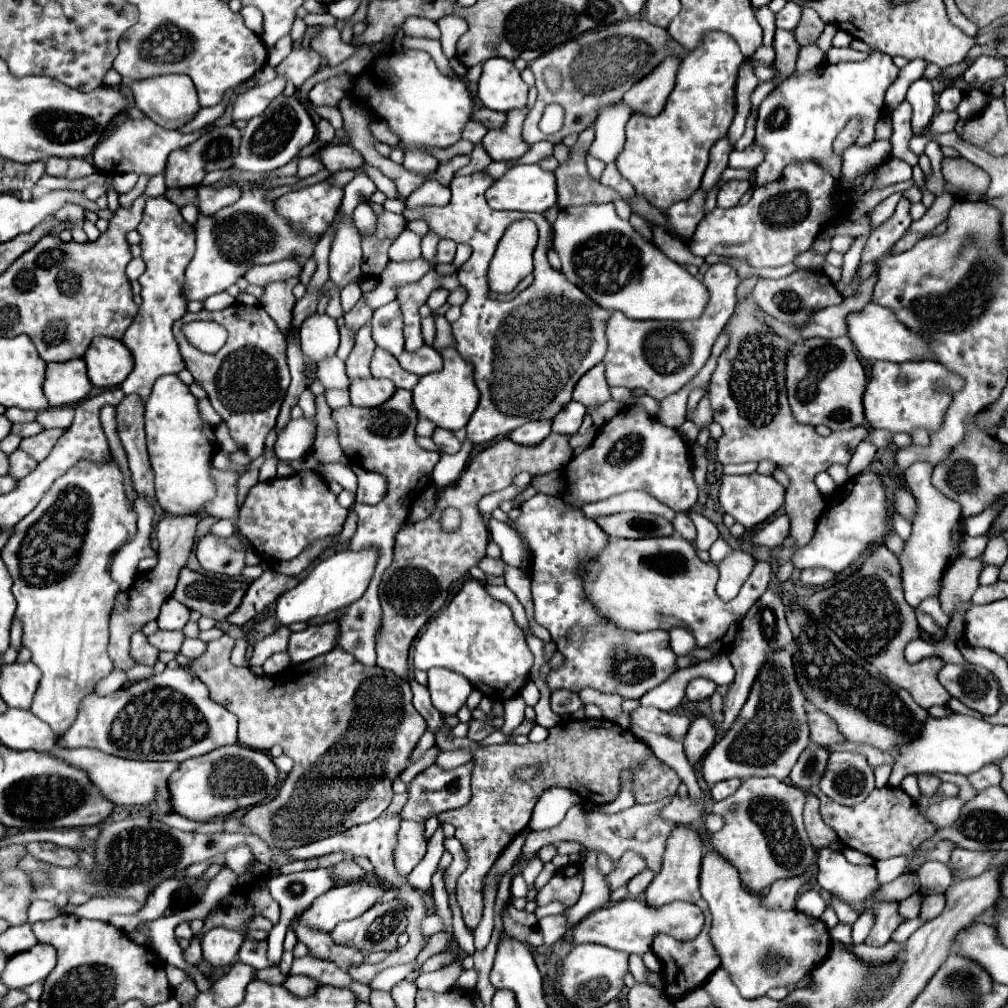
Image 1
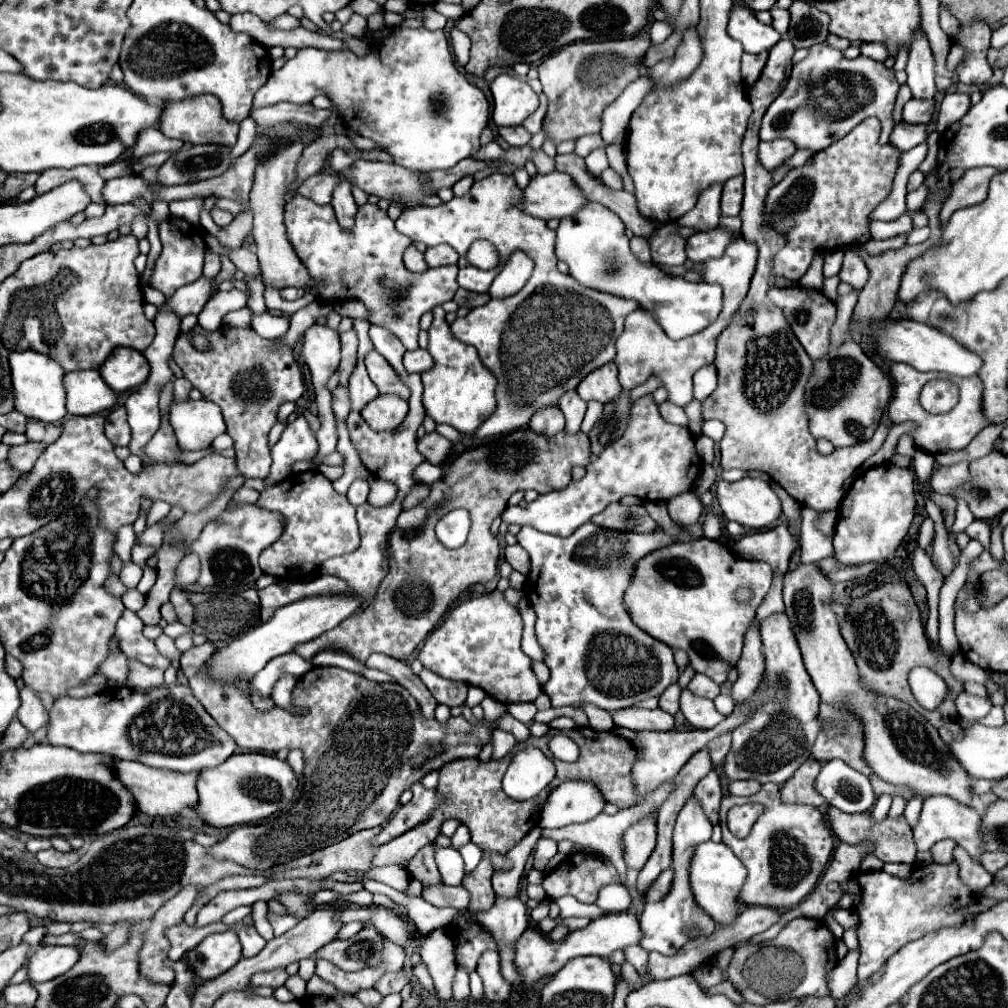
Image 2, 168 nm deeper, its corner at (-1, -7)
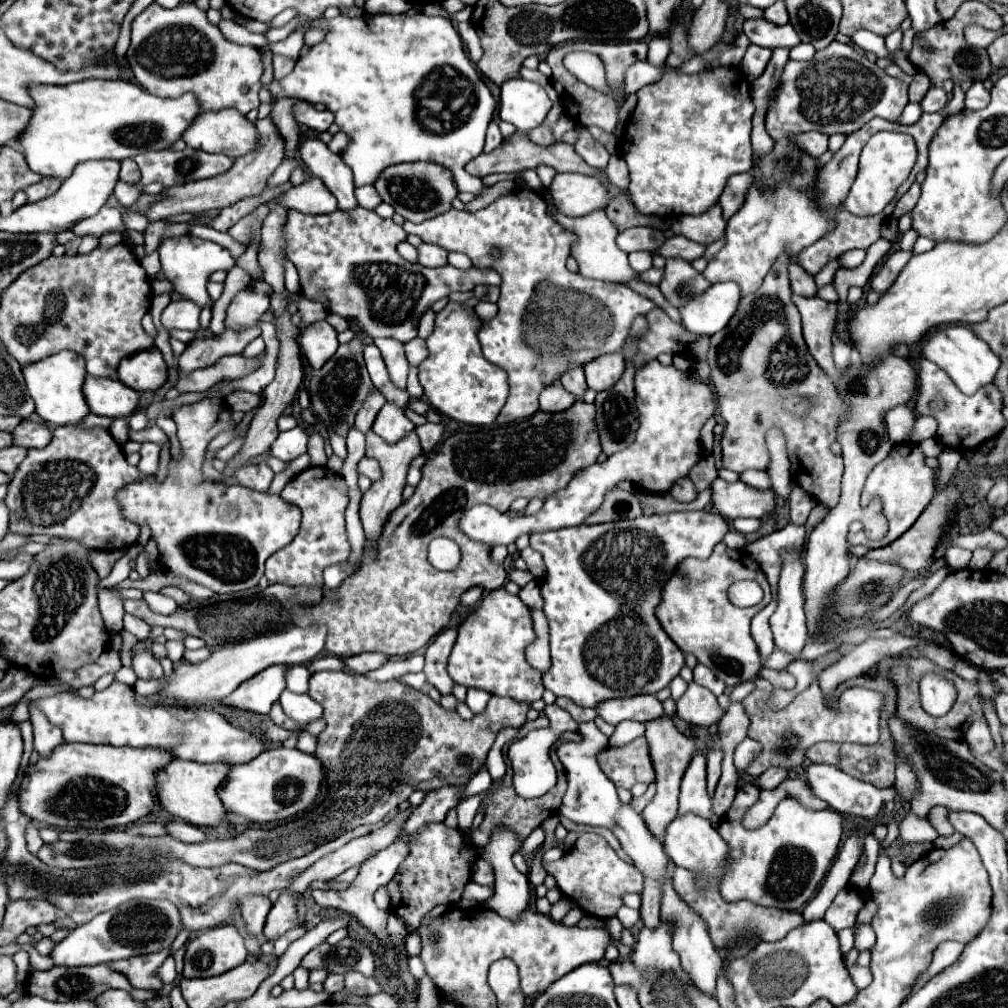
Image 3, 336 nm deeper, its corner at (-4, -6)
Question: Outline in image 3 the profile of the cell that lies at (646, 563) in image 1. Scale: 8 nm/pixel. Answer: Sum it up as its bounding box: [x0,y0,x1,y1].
[656,543,770,687]

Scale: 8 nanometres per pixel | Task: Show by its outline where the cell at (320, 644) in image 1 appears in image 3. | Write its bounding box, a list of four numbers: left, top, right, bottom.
[222,665,288,715]

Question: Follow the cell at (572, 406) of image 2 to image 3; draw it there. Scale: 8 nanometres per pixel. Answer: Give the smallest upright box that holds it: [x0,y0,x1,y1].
[560,367,588,399]

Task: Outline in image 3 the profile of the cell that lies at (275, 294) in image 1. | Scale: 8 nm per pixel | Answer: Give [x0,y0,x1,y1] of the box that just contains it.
[270,99,300,157]

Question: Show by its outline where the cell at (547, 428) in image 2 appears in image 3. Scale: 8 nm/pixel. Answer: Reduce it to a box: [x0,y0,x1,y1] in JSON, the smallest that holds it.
[540,381,574,413]

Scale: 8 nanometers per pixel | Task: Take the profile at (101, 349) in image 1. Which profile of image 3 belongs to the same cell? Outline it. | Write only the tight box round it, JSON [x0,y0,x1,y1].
[118,347,166,391]

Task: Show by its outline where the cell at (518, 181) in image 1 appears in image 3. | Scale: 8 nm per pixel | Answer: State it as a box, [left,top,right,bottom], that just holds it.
[548,173,608,217]

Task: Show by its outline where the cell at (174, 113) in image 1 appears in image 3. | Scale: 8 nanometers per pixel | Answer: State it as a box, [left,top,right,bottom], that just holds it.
[182,107,258,159]

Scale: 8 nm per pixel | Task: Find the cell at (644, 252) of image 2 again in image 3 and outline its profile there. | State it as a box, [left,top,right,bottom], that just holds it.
[628,251,652,273]

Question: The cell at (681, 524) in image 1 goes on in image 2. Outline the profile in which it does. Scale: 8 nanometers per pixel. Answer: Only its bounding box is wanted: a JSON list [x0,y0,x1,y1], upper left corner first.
[667,490,703,526]

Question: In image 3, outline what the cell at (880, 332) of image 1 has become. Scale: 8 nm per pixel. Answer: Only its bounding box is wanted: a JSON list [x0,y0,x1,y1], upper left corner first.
[922,325,1000,395]

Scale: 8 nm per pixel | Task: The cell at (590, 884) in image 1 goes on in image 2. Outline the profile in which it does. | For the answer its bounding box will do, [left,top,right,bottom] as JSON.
[597,884,631,912]

